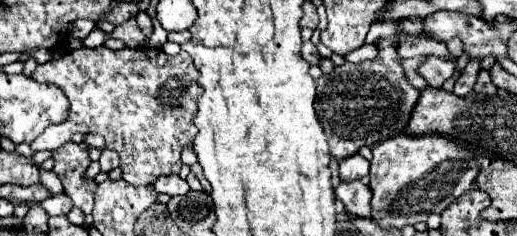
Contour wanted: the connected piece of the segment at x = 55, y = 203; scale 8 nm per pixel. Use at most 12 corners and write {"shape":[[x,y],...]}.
{"shape":[[66,193],[40,203],[50,215],[66,215],[74,205]]}

